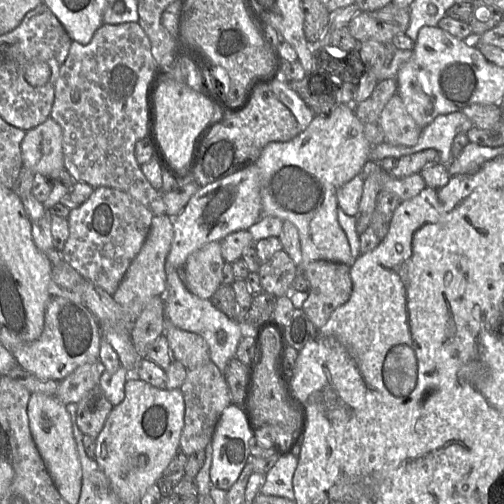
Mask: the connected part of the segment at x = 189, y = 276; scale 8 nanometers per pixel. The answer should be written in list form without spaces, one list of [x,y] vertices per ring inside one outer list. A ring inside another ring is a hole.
[[[211,242],[190,254],[184,264],[184,286],[200,299],[210,299],[222,282],[225,261],[220,242]]]

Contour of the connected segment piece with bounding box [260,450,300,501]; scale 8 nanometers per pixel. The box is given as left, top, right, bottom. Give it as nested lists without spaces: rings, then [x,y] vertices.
[[[300,450],[293,451],[278,458],[266,474],[260,493],[295,501],[292,479],[298,464],[299,452]]]

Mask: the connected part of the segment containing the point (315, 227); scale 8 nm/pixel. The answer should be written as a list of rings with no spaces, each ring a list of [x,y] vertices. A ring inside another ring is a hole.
[[[338,104],[329,114],[315,116],[308,128],[292,140],[269,143],[261,152],[255,164],[260,172],[262,214],[289,221],[298,229],[302,250],[302,261],[297,266],[299,272],[303,273],[309,263],[319,260],[346,263],[349,267],[354,263],[347,236],[338,222],[337,196],[345,183],[359,175],[369,159],[371,148],[355,107]]]

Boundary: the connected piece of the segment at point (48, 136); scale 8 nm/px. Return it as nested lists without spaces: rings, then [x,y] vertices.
[[[49,117],[45,122],[26,132],[21,143],[23,166],[49,177],[64,167],[61,126]]]

